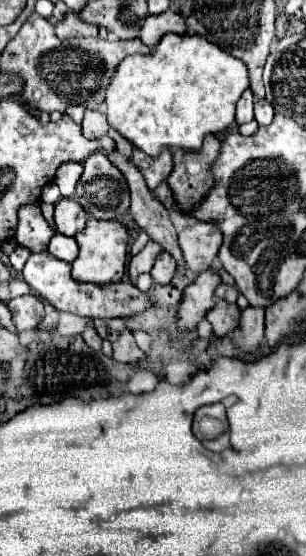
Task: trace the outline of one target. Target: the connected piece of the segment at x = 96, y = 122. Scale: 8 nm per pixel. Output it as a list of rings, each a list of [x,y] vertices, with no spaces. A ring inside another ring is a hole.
[[[85,110],[85,118],[81,122],[81,130],[85,138],[101,138],[107,134],[107,118],[99,110]]]

